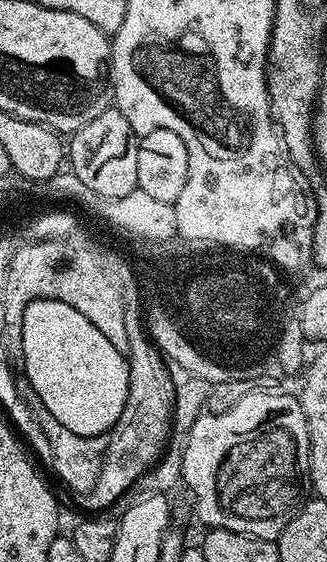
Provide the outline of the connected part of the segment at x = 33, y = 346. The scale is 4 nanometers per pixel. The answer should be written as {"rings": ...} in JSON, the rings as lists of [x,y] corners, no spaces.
{"rings":[[[31,300],[25,305],[24,316],[18,323],[22,330],[22,349],[25,354],[22,376],[28,379],[27,387],[42,398],[43,405],[66,426],[66,430],[74,430],[74,434],[83,436],[111,433],[128,397],[128,361],[125,353],[118,351],[114,342],[110,342],[110,338],[106,338],[106,334],[102,334],[102,330],[98,330],[90,318],[78,314],[74,306],[66,306],[66,302]]]}

